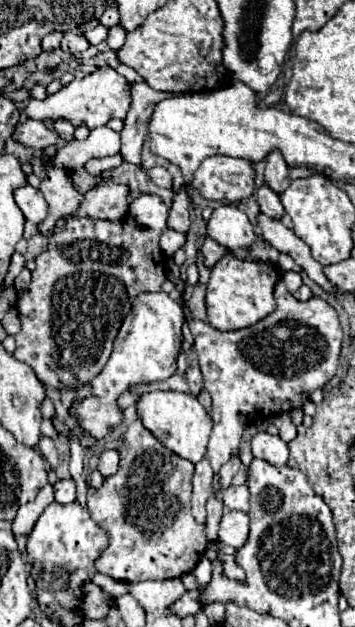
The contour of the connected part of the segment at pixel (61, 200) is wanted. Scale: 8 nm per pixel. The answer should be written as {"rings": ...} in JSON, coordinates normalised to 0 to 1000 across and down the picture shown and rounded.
{"rings":[[[141,268],[135,281],[113,293],[113,306],[124,309],[141,335],[135,335],[135,348],[107,364],[141,367],[163,348],[192,344],[231,322],[231,309],[208,300],[197,287],[197,274],[169,268]]]}

